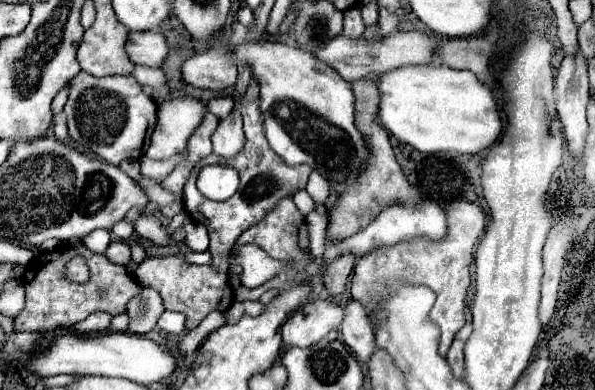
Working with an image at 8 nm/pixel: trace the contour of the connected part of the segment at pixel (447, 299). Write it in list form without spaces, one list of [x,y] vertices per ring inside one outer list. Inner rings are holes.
[[[456,200],[444,206],[444,212],[448,220],[448,232],[442,240],[414,238],[414,240],[398,242],[394,246],[376,248],[366,256],[358,258],[350,284],[352,298],[362,302],[366,308],[374,308],[376,302],[382,300],[394,288],[394,280],[404,280],[410,284],[422,284],[432,288],[436,292],[436,304],[430,310],[430,320],[440,326],[442,356],[446,356],[456,332],[466,322],[464,308],[466,308],[466,294],[470,286],[470,264],[472,264],[474,246],[484,230],[482,210],[468,200]]]

